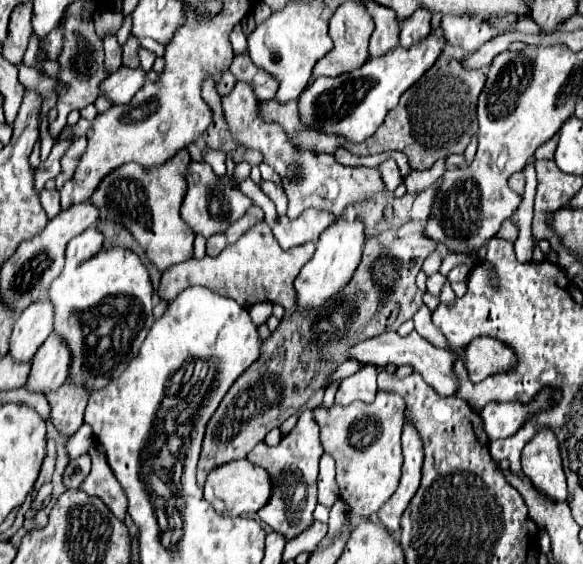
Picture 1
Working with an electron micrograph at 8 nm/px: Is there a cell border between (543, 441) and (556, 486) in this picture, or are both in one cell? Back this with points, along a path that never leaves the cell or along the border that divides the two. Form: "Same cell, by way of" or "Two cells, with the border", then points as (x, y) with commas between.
Same cell, by way of (559, 472)

